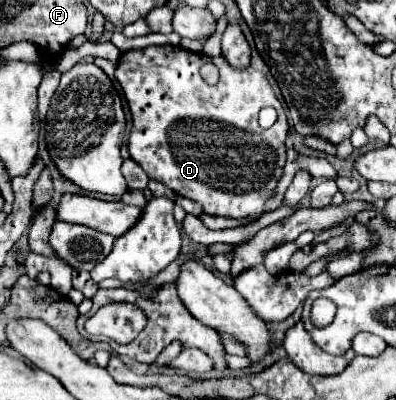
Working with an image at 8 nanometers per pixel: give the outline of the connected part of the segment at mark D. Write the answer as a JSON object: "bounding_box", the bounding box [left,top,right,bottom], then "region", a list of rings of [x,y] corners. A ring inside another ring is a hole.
{"bounding_box":[116,45,288,219],"region":[[[150,45],[122,53],[116,65],[116,79],[134,119],[128,145],[130,159],[136,161],[150,179],[164,183],[176,195],[198,201],[208,215],[242,219],[262,213],[266,199],[274,193],[282,177],[288,133],[284,109],[264,73],[252,67],[248,67],[248,71],[234,71],[222,57],[208,57],[174,45]],[[204,63],[214,63],[220,69],[220,81],[216,85],[206,85],[202,81],[200,67]],[[264,107],[274,107],[278,111],[278,121],[270,129],[258,125],[258,113]]]}

